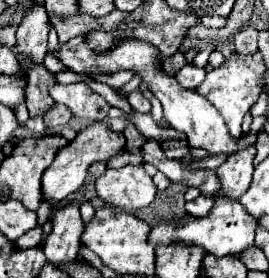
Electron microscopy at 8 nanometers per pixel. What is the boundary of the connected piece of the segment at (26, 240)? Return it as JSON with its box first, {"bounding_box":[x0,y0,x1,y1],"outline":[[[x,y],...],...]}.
{"bounding_box":[16,227,42,249],"outline":[[[34,227],[32,231],[24,233],[20,239],[16,239],[16,245],[20,245],[20,249],[28,249],[28,247],[36,247],[42,241],[42,227]]]}

